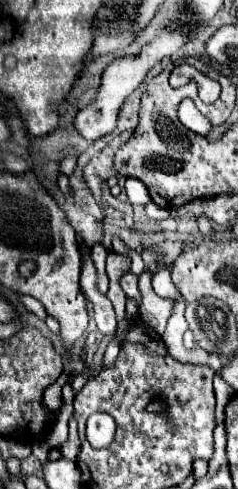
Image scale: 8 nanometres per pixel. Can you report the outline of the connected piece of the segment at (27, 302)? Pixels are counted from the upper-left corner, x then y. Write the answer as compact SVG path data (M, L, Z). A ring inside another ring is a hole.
M21 295L21 303L29 309L29 311L33 311L39 319L45 319L47 315L45 315L45 307L37 301L37 299L33 299L33 297L27 297L27 295Z

